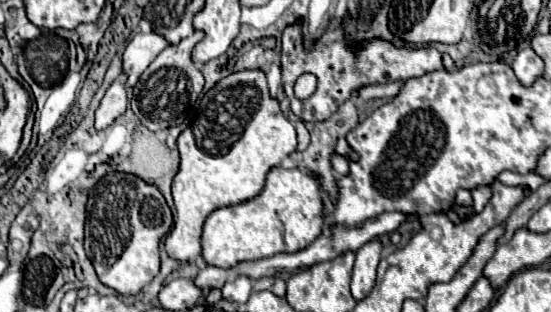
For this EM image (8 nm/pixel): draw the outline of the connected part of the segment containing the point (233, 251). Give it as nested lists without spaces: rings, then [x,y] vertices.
[[[274,167],[264,191],[240,205],[216,209],[204,223],[202,255],[208,265],[234,267],[238,261],[254,261],[284,251],[300,251],[310,245],[324,227],[322,181],[304,169]]]

